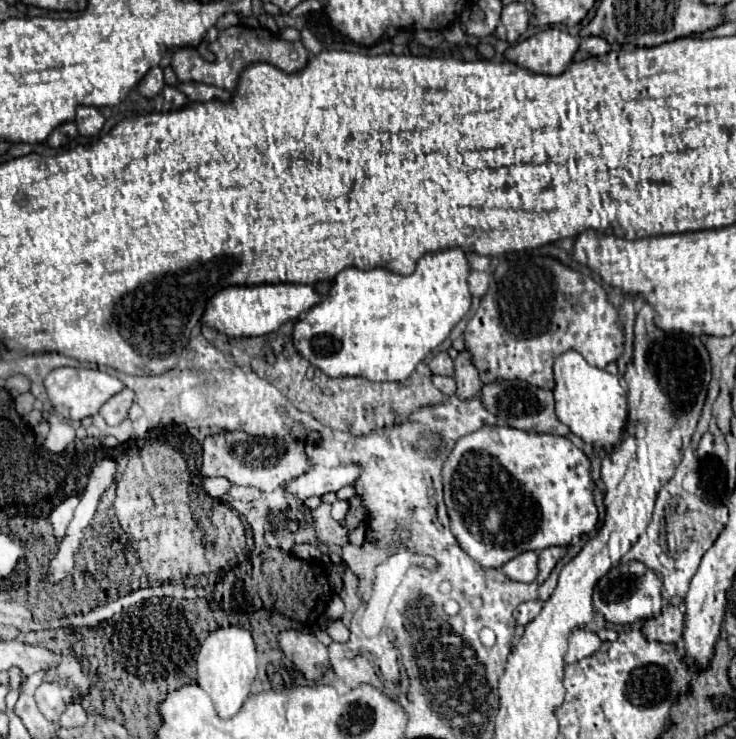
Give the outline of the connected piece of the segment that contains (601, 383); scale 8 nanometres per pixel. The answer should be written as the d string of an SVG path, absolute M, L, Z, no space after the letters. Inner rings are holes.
M573 350L561 354L555 360L553 378L557 418L587 444L601 448L617 446L627 424L627 392L619 384L619 378L587 364L587 360Z

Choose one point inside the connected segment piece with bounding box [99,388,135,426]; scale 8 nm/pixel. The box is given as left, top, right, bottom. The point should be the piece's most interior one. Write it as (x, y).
(115, 409)

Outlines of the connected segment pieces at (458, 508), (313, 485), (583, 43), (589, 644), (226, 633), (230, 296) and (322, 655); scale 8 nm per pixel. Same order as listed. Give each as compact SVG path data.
M483 426L463 436L443 466L445 504L451 530L461 548L483 568L501 568L527 550L541 552L549 546L567 546L597 526L589 458L567 438L525 432L509 426Z
M357 464L337 466L337 468L311 466L311 470L301 474L301 478L295 478L293 482L285 482L283 490L295 498L321 496L325 492L337 492L339 488L353 484L359 474L361 474L361 468Z
M597 36L581 38L581 40L579 40L579 48L585 50L585 52L589 52L591 56L605 56L605 54L611 50L609 42L603 40L603 38L597 38Z
M577 628L577 630L573 630L571 636L569 636L569 650L567 650L567 654L565 654L565 662L567 662L567 664L579 662L579 660L591 656L593 652L597 652L601 644L603 644L603 642L601 642L601 638L599 638L595 632Z
M225 626L211 630L197 654L197 684L211 696L221 718L231 718L239 712L251 692L257 676L257 650L249 630L239 626Z
M259 284L259 286L227 286L213 294L205 306L201 322L217 332L235 338L253 338L275 332L287 320L295 320L319 302L313 286L305 284Z
M283 630L277 640L283 654L305 674L307 680L319 680L329 668L327 648L311 632Z

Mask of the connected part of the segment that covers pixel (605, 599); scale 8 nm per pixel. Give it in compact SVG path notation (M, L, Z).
M633 560L629 564L619 564L597 582L593 592L593 606L595 612L599 612L611 624L633 624L637 620L653 618L661 612L663 606L661 580L641 562Z

